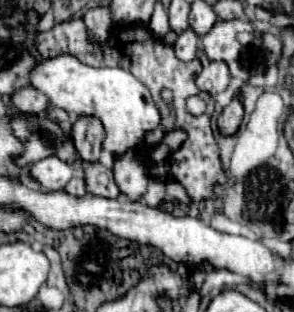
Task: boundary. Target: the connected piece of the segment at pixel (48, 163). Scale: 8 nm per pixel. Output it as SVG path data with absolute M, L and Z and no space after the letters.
M48 156L30 166L30 176L46 190L62 190L74 176L74 166L58 156Z

